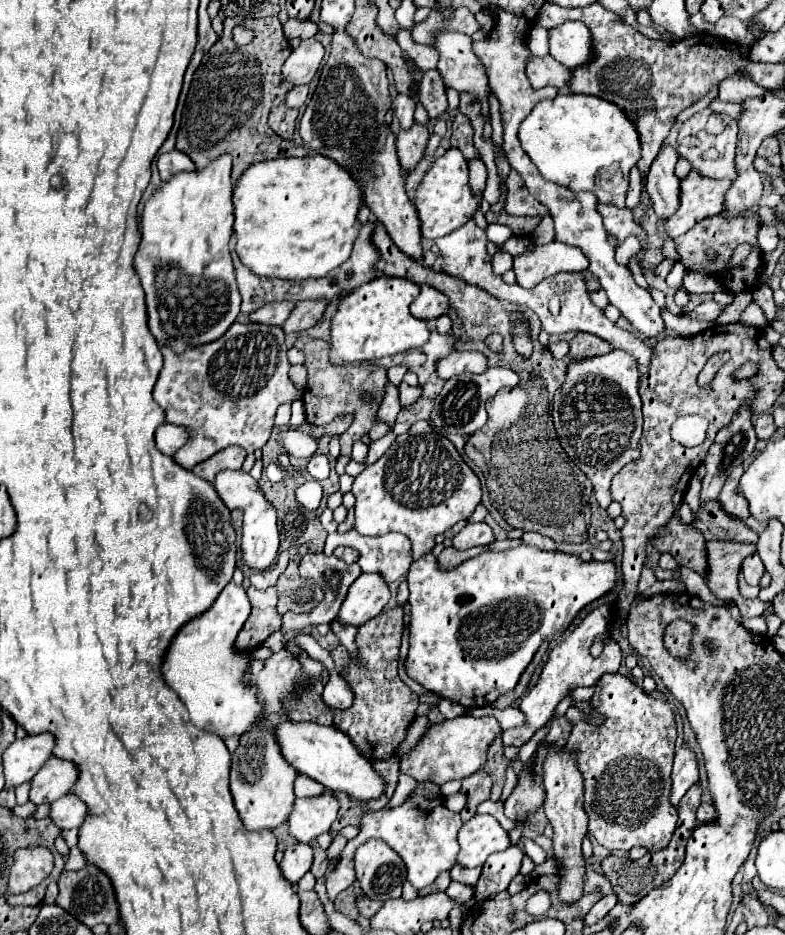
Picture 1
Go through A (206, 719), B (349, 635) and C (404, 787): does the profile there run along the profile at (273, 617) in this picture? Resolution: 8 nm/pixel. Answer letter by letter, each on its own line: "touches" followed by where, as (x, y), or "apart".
A: touches (243, 625)
B: apart
C: apart

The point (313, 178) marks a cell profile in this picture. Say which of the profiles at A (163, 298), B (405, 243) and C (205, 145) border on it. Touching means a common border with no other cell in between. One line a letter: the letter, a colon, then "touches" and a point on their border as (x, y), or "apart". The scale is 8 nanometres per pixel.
A: touches (233, 213)
B: touches (345, 171)
C: touches (269, 159)

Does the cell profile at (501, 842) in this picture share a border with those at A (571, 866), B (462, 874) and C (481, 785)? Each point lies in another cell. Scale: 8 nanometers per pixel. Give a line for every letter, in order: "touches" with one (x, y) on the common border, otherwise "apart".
A: apart
B: touches (467, 867)
C: touches (469, 818)

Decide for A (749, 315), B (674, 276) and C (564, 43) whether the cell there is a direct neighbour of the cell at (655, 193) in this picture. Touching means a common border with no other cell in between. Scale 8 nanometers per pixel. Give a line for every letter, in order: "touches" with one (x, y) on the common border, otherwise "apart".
A: apart
B: apart
C: apart

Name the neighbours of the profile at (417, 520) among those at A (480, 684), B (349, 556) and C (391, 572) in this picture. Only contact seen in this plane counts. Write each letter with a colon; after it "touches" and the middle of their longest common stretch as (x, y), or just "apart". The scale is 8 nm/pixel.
A: touches (422, 555)
B: apart
C: touches (388, 533)

